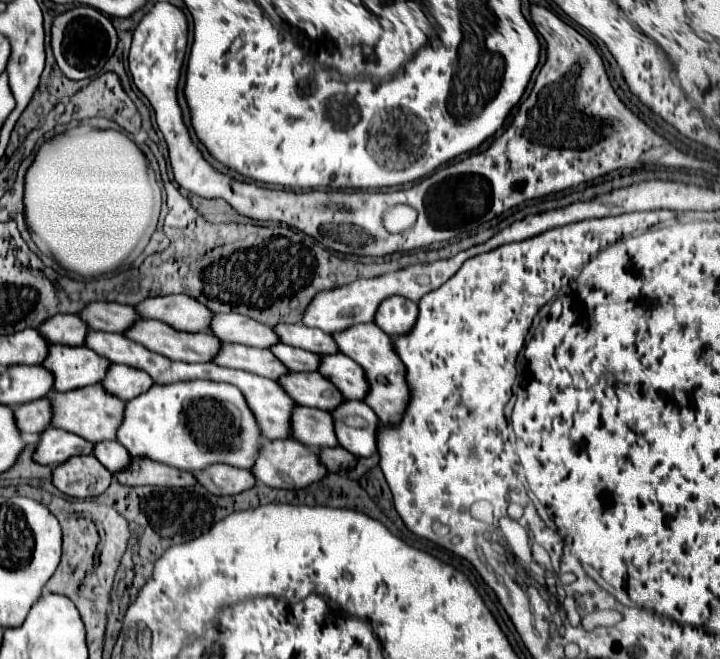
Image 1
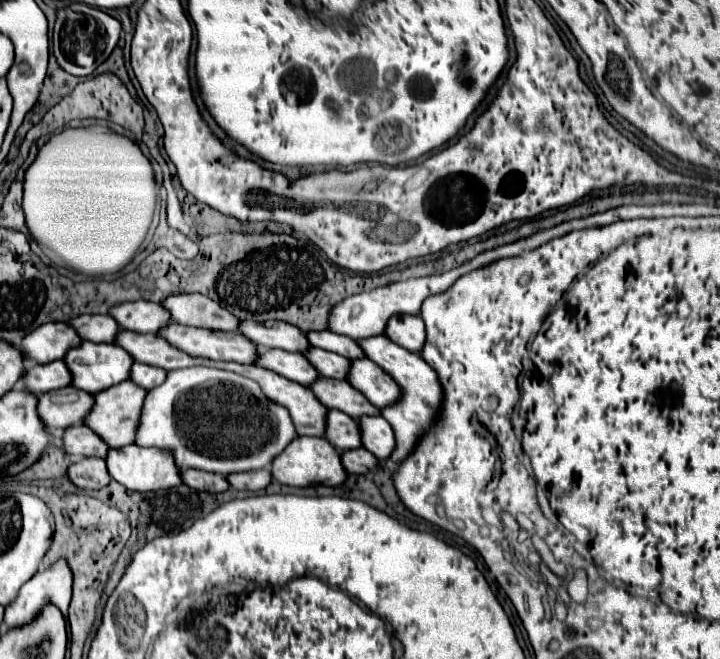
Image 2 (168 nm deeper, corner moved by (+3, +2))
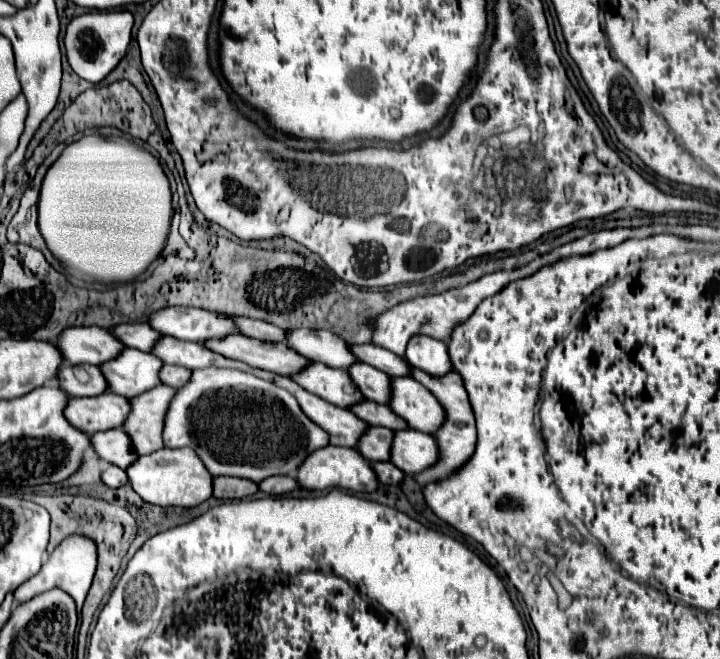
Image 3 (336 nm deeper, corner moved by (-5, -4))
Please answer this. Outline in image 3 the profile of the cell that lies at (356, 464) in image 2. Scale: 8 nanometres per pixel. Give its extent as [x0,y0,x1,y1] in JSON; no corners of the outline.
[372,462,404,484]

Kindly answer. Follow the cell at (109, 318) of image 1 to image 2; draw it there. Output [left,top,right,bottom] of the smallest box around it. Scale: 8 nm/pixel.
[110,300,170,334]

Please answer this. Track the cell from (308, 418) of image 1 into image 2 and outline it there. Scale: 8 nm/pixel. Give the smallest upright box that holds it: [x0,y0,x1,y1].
[324,410,360,452]

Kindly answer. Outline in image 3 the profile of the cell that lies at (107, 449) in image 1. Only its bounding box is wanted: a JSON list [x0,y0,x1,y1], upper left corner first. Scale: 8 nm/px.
[126,448,212,508]

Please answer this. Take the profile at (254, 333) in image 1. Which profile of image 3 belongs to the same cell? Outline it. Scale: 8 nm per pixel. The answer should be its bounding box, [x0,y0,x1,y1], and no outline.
[286,330,360,370]

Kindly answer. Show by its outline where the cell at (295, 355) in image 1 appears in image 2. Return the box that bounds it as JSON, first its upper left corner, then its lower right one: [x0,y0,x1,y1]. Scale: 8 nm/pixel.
[304,348,350,380]

